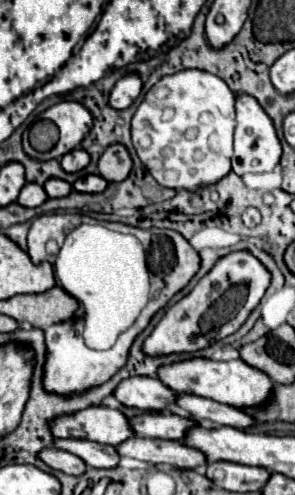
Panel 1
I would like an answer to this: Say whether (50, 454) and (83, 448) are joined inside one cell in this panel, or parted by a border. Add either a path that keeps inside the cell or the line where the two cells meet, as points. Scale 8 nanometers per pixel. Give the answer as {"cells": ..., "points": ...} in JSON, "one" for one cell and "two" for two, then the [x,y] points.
{"cells":"two","points":[[53,447],[76,454],[89,467]]}

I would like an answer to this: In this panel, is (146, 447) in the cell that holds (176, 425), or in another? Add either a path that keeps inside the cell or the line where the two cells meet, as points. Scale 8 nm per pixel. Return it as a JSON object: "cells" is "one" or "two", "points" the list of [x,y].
{"cells":"two","points":[[136,436],[141,436],[142,438],[183,441]]}

